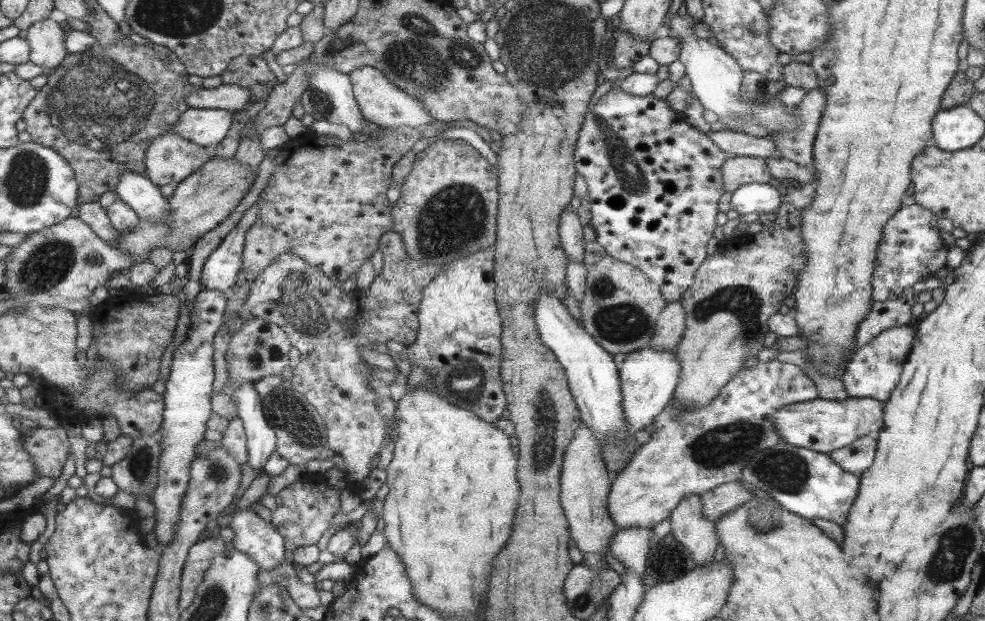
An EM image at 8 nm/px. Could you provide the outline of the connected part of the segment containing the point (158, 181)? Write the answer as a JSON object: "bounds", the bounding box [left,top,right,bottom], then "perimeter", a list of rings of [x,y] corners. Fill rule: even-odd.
{"bounds":[144,130,208,185],"perimeter":[[[172,130],[156,136],[147,148],[144,165],[146,176],[154,185],[181,183],[208,162],[205,147],[182,139]]]}

